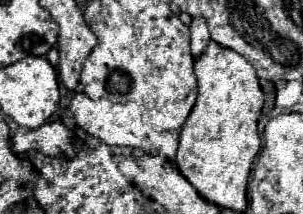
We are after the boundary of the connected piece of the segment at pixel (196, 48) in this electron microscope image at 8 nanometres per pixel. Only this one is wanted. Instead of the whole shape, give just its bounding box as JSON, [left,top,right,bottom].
[189,17,209,59]

